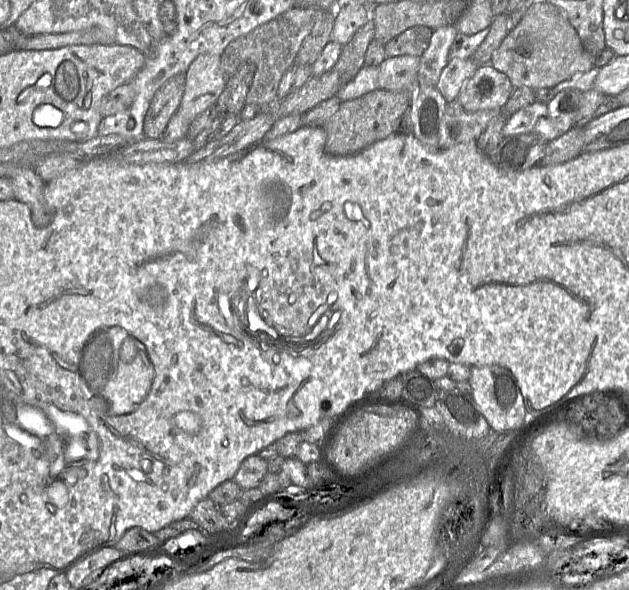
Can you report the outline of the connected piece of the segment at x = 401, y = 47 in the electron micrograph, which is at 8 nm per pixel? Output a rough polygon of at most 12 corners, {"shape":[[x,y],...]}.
{"shape":[[410,27],[384,45],[386,57],[420,57],[433,29]]}

